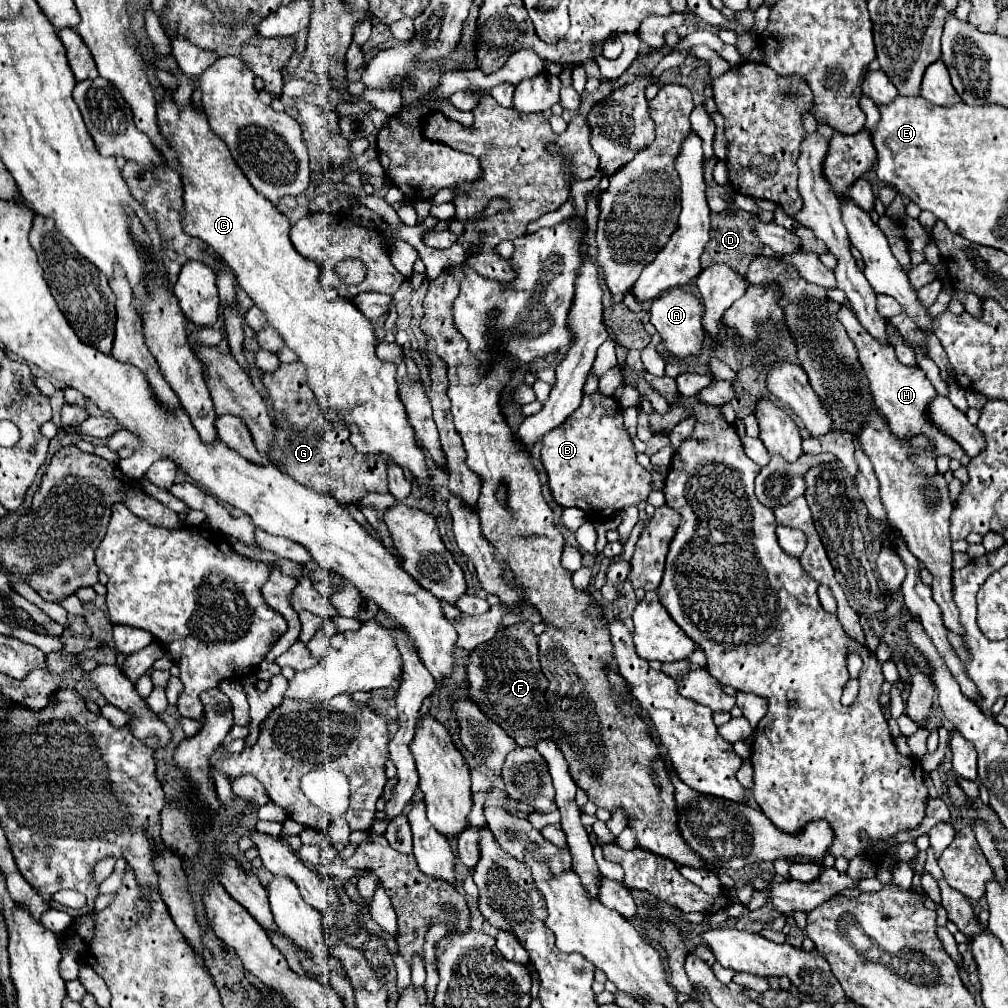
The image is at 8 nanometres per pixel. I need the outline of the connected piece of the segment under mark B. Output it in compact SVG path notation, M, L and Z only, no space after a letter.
M601 392L583 396L581 406L559 428L547 432L541 442L541 462L547 472L547 484L551 496L555 498L555 504L561 508L575 506L583 510L589 520L603 522L627 506L645 502L651 494L651 474L637 462L633 440L629 438L623 426L623 410L619 408L619 402L613 396L605 396Z

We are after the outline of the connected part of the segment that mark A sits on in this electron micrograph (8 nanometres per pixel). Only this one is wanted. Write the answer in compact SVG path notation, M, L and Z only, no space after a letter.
M671 288L671 290L663 292L659 298L653 300L649 312L651 312L651 324L661 334L663 346L671 356L677 356L677 358L683 360L687 356L697 356L701 352L705 332L703 332L703 326L701 326L703 308L701 308L699 298L695 298L691 292L687 292L683 288Z

